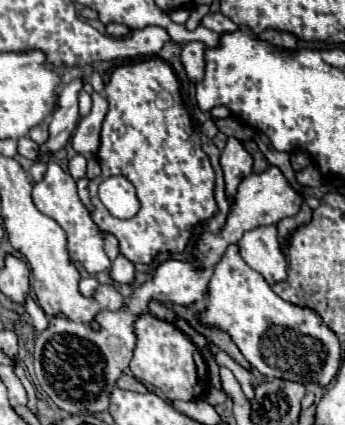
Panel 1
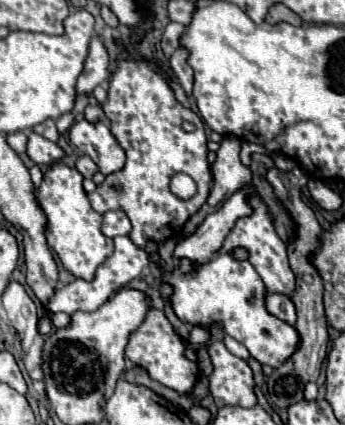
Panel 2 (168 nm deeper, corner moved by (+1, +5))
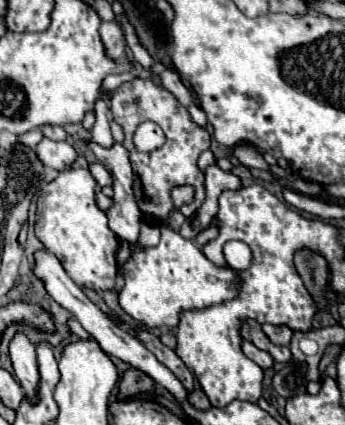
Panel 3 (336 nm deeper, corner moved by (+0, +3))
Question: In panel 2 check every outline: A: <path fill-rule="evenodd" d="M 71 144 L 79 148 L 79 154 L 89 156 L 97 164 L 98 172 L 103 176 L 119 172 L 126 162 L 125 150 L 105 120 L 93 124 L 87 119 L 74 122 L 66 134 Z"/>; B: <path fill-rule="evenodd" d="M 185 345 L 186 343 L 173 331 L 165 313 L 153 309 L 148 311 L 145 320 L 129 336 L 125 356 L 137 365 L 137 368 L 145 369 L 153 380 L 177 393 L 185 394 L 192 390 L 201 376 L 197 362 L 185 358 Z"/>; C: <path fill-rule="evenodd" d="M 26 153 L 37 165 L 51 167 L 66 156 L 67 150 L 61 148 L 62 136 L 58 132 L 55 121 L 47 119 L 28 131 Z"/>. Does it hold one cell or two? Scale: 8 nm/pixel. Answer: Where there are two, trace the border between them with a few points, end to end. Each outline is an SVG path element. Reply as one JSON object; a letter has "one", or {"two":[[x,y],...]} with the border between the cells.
{"A":"one","B":"one","C":{"two":[[32,131],[34,130],[53,141],[60,142]]}}

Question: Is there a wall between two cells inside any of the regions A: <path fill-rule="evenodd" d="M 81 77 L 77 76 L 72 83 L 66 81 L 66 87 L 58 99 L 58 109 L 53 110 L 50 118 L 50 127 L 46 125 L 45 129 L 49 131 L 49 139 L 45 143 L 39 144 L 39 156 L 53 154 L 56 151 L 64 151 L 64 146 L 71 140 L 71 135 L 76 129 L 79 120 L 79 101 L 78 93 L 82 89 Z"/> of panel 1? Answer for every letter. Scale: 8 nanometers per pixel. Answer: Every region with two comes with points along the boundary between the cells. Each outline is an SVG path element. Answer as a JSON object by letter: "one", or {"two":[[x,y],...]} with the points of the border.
{"A":"one"}

